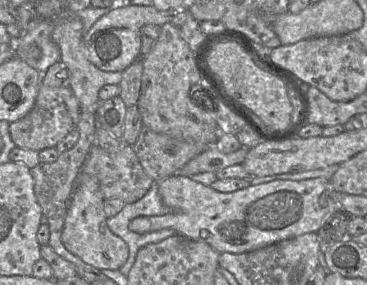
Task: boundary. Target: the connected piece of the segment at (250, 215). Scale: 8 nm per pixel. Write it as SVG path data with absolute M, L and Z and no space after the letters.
M172 175L158 183L160 197L168 208L168 213L162 216L151 216L149 225L144 228L135 228L135 232L148 233L172 229L182 237L206 242L219 253L240 254L307 233L317 233L325 220L336 212L335 193L338 191L330 180L324 178L300 181L274 180L260 185L250 185L229 193L216 191L184 175Z

